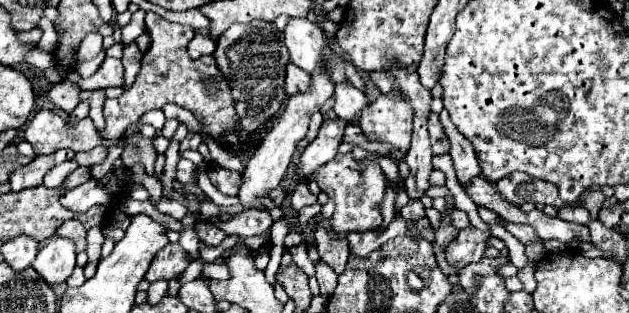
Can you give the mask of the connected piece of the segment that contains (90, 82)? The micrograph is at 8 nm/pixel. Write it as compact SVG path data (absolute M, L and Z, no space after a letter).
M105 58L101 68L87 80L79 78L77 72L69 72L65 78L69 82L75 82L81 90L95 90L95 88L109 88L109 86L123 86L123 64L117 58Z

